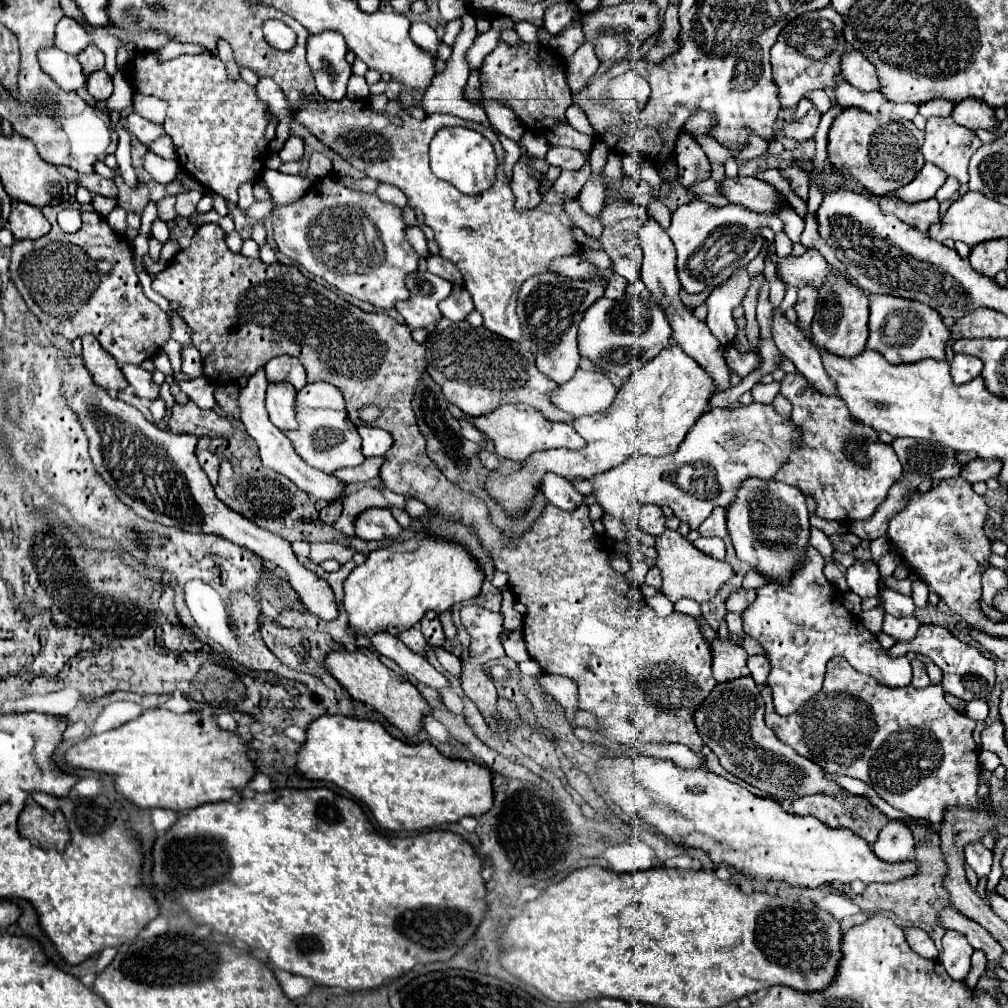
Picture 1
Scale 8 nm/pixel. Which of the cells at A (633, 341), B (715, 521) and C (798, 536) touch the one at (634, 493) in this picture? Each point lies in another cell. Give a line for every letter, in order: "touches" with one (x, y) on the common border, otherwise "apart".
A: apart
B: touches (710, 513)
C: touches (743, 482)

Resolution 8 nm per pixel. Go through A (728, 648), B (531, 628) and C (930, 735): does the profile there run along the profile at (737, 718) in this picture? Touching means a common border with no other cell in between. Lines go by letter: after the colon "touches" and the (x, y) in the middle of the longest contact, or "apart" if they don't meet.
A: touches (733, 679)
B: touches (695, 710)
C: touches (783, 741)

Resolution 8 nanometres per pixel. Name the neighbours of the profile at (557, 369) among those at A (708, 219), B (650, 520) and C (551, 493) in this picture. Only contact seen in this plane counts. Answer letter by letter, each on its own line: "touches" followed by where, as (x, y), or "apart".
A: apart
B: apart
C: apart

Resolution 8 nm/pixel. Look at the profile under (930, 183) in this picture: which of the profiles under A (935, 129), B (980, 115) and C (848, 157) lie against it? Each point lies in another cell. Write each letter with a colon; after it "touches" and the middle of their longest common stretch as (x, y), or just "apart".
A: touches (938, 166)
B: apart
C: touches (911, 180)

